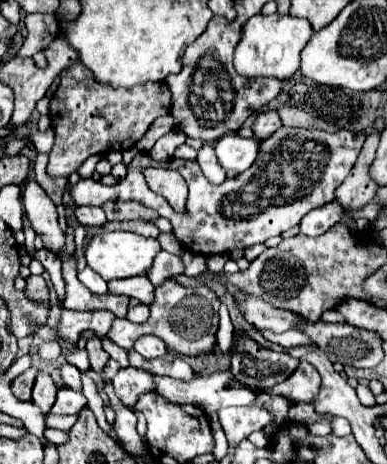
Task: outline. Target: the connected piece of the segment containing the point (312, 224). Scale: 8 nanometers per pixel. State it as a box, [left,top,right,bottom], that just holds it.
[298,201,346,237]

